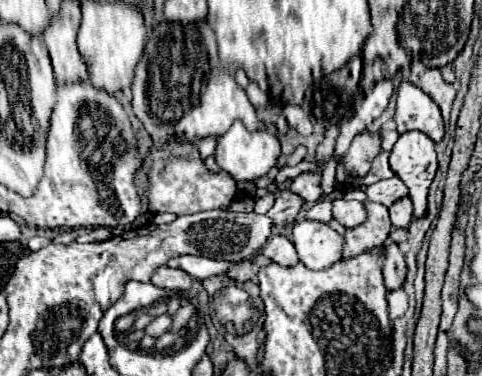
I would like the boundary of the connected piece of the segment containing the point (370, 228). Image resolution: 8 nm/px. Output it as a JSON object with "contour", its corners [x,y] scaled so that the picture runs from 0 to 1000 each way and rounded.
{"contour":[[[759,537],[759,564],[763,580],[755,596],[739,606],[722,606],[714,633],[718,633],[718,660],[714,660],[714,686],[718,681],[739,681],[751,670],[751,660],[768,660],[768,649],[797,649],[809,617],[809,580],[805,580],[805,553],[780,537]]]}

